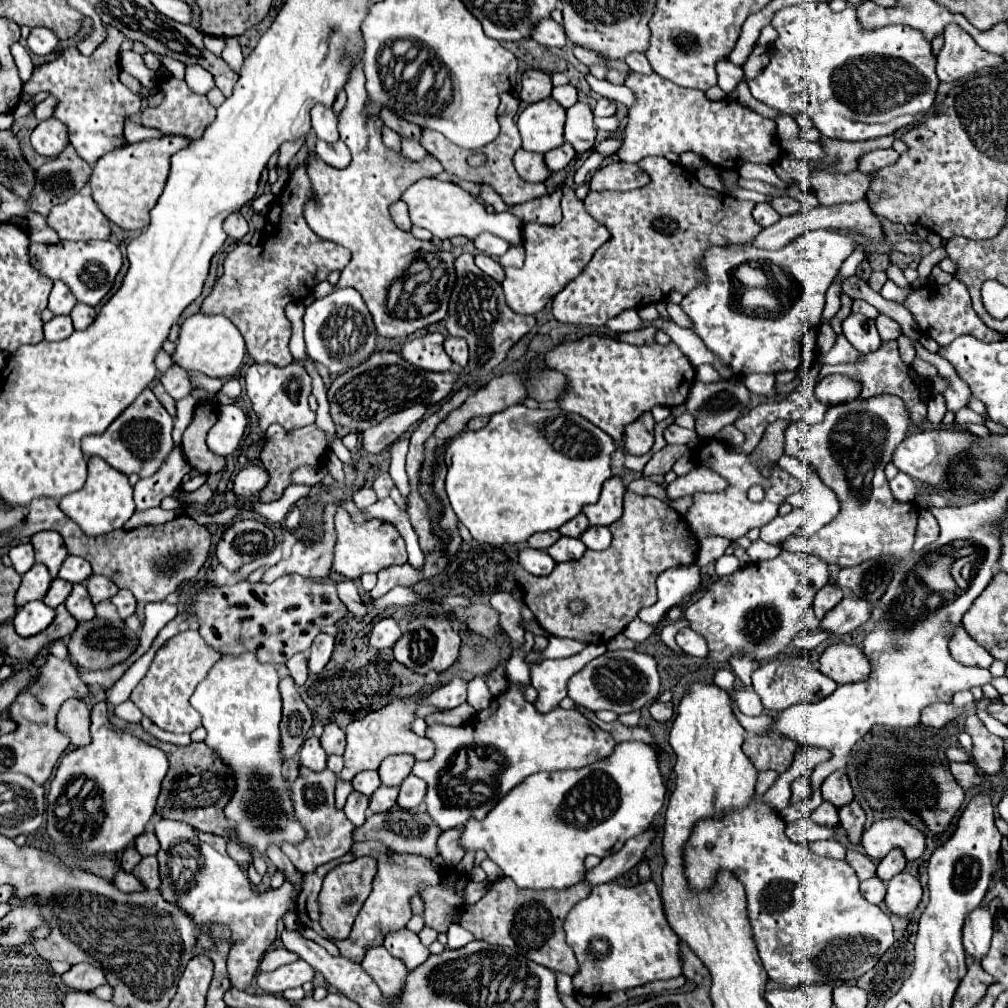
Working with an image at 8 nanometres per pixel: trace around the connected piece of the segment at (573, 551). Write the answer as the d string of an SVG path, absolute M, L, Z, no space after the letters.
M560 537L550 549L548 549L548 555L556 561L556 563L562 563L562 561L572 561L572 559L578 559L580 555L584 555L586 547L580 539L572 539L572 537Z

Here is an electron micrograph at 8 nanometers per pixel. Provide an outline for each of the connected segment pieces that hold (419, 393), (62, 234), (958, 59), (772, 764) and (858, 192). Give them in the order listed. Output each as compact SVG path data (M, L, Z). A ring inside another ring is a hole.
M376 351L362 365L338 375L328 391L330 413L338 435L364 433L368 427L374 427L388 415L406 409L406 403L424 403L428 407L436 405L452 393L458 377L460 375L456 371L434 373L418 369L402 359L402 355L396 351Z
M78 193L66 203L54 205L46 217L46 225L52 227L62 241L110 239L110 221L96 209L90 195Z
M948 25L944 31L944 47L936 57L936 75L941 82L955 82L960 77L976 73L984 67L996 67L1002 57L984 53L958 25Z
M748 735L744 739L744 753L752 761L756 769L772 769L776 773L784 773L797 751L798 744L794 741L784 741L784 737L756 737Z
M816 171L808 185L818 195L822 205L840 205L840 203L856 203L866 197L866 191L872 183L876 173L830 173L830 171Z

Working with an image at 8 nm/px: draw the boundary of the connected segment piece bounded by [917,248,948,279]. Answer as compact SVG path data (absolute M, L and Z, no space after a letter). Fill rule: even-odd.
M944 248L935 249L927 256L923 257L917 271L919 273L919 278L929 278L932 268L942 259L947 258L947 252Z

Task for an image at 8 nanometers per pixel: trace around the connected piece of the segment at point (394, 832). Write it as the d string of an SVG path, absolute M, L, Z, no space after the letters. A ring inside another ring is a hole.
M392 809L386 813L370 815L366 819L366 823L352 833L352 839L356 843L376 839L376 841L382 841L384 845L388 845L396 853L416 853L416 855L424 855L428 859L434 859L438 855L436 841L440 837L440 833L442 833L440 827L430 819L430 815L426 811L412 813L412 811L404 811L404 809Z

